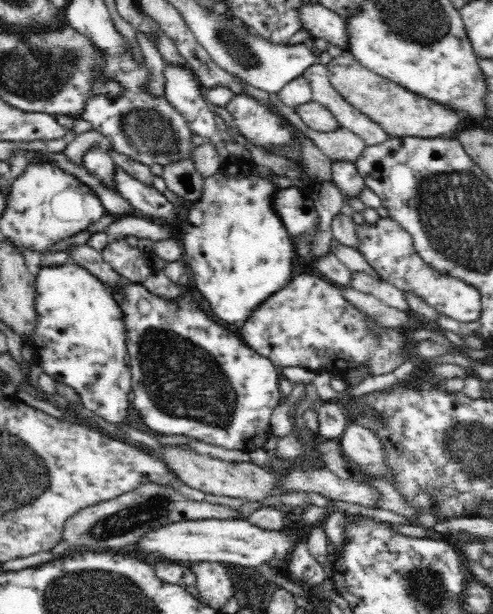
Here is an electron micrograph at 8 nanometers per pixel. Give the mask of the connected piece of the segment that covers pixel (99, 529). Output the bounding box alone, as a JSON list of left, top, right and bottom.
[62,482,246,551]

